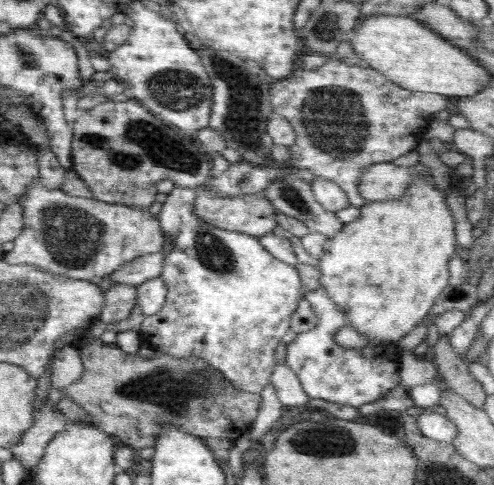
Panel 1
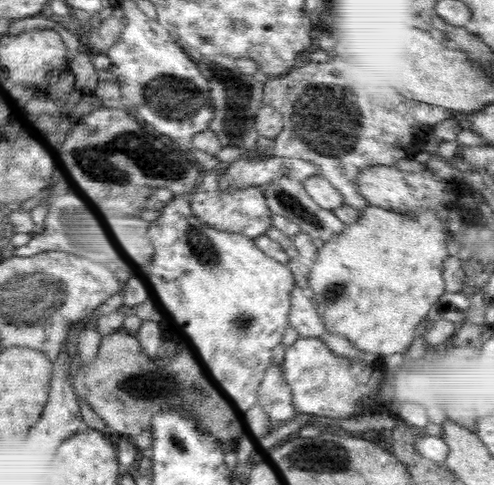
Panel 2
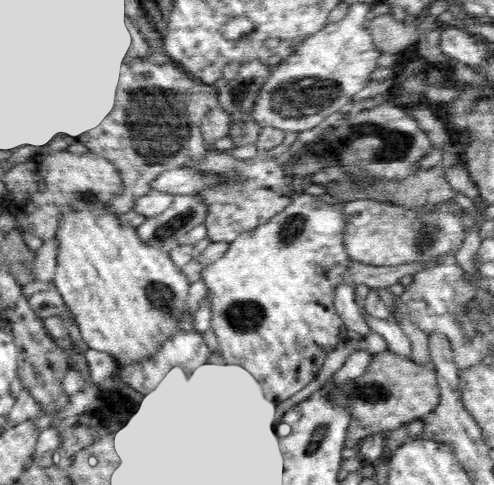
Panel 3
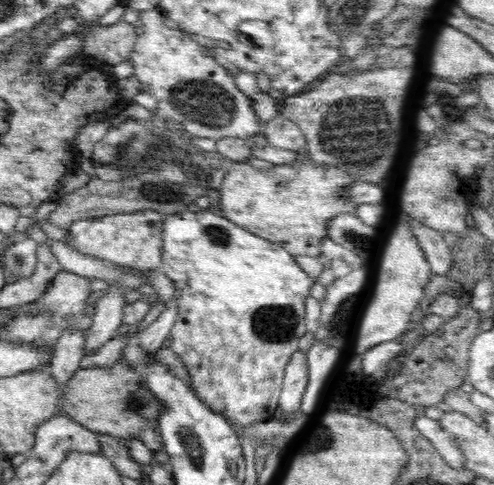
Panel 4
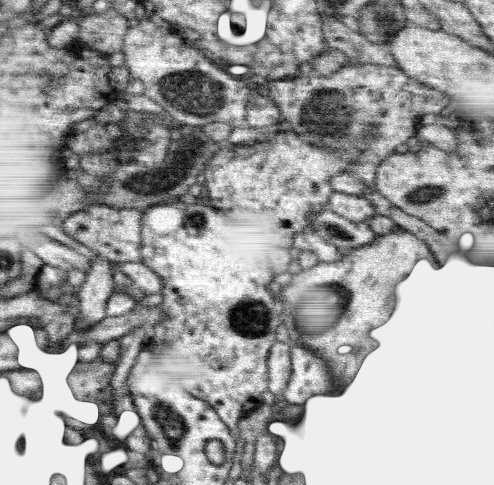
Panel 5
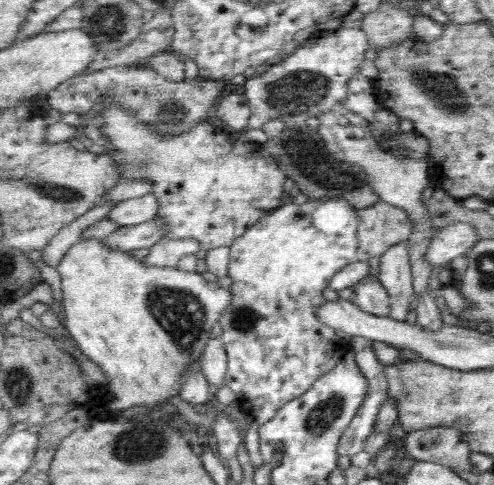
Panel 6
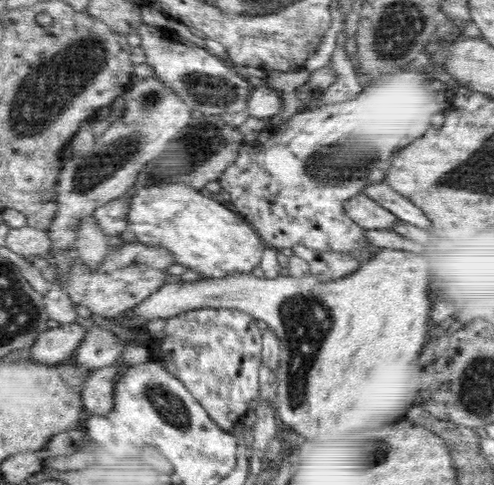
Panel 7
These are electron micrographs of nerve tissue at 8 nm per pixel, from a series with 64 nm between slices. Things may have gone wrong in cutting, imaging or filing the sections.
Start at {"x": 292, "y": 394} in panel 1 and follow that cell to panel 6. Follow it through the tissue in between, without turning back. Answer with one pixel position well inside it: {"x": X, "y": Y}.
{"x": 214, "y": 367}

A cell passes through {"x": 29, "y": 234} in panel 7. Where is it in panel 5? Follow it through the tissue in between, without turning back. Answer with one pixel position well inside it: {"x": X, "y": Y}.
{"x": 53, "y": 254}

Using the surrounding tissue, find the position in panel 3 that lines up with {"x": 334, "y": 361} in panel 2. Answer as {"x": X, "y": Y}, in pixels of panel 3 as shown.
{"x": 160, "y": 355}

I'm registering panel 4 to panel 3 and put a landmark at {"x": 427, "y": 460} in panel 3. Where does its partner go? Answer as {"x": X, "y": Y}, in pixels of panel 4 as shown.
{"x": 89, "y": 468}

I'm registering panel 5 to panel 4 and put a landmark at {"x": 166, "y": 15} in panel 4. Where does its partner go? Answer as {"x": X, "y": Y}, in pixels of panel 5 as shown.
{"x": 152, "y": 8}

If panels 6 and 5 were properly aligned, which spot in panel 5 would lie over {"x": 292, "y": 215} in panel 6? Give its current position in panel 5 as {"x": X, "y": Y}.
{"x": 201, "y": 215}

